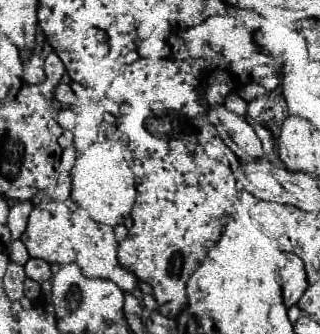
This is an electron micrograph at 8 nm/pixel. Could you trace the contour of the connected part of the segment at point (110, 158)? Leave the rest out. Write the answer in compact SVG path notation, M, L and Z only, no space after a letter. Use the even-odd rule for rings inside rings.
M101 139L81 153L71 169L71 201L81 205L97 223L117 225L133 209L137 191L135 175L123 159L123 145L111 139Z

